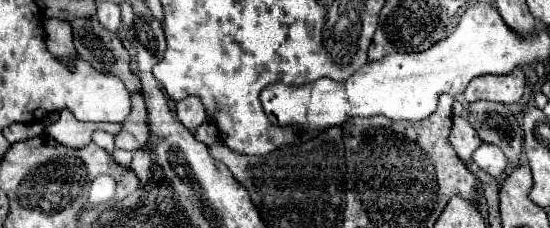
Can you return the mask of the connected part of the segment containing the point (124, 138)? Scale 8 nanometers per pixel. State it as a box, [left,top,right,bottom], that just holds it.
[116,92,150,150]

